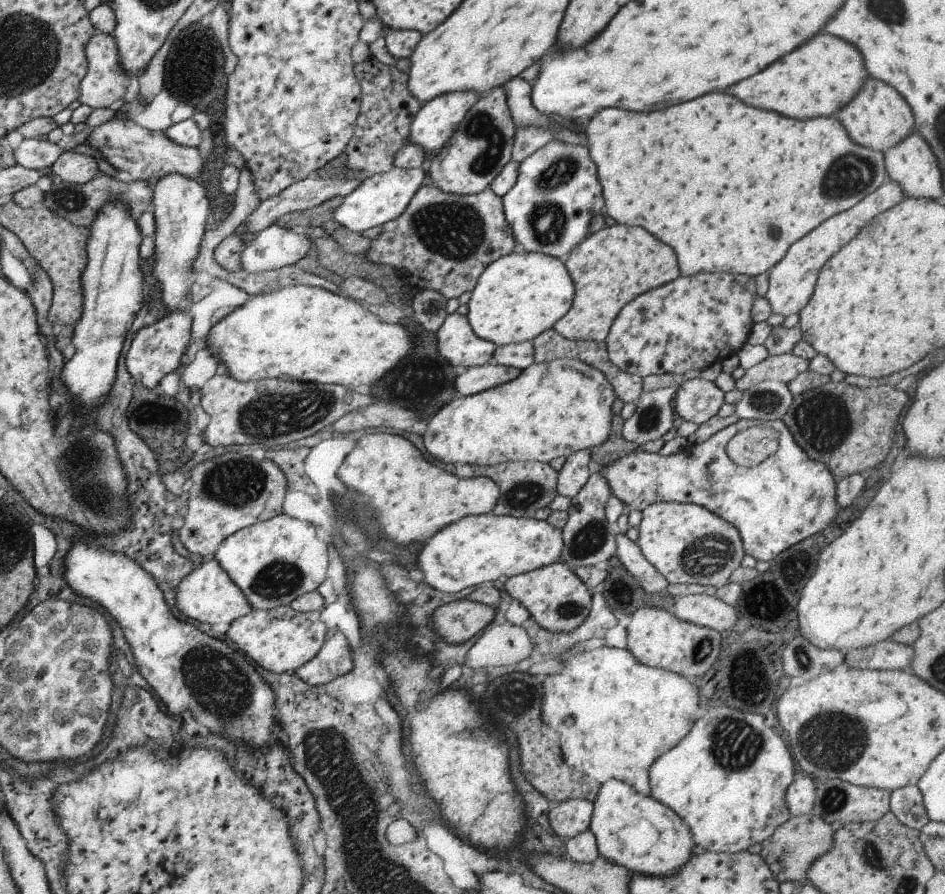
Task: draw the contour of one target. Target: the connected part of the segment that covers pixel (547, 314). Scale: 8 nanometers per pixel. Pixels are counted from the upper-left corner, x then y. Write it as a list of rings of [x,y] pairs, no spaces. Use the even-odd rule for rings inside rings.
[[[543,253],[501,256],[485,267],[471,290],[465,315],[470,328],[495,346],[530,341],[549,330],[571,306],[574,286],[564,260]]]

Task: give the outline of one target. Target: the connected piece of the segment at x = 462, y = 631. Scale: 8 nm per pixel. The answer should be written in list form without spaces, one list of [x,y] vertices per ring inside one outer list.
[[[468,599],[445,604],[433,614],[433,628],[447,642],[465,642],[493,620],[495,609]]]

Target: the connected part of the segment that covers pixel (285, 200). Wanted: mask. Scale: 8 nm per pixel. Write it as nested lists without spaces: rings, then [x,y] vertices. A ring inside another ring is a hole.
[[[362,174],[362,177],[354,179],[344,178],[330,178],[330,177],[317,177],[315,175],[306,176],[303,180],[290,184],[287,188],[284,188],[279,194],[275,196],[263,199],[259,204],[258,208],[254,210],[246,219],[242,222],[246,230],[244,232],[259,232],[269,225],[273,225],[275,219],[282,214],[296,213],[297,211],[304,211],[305,209],[313,208],[314,206],[320,205],[321,203],[332,199],[333,197],[351,194],[359,185],[363,178],[367,176],[373,176],[373,174]]]

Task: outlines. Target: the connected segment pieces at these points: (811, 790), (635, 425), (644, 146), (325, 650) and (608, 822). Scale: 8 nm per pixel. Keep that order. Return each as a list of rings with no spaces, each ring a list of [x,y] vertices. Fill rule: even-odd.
[[[803,771],[794,772],[793,782],[785,791],[785,804],[789,809],[791,816],[799,816],[807,813],[813,808],[815,796],[814,778]]]
[[[678,382],[651,392],[641,390],[639,398],[634,401],[634,413],[622,424],[621,436],[637,445],[661,439],[673,425],[671,400],[675,396],[675,390],[679,390]]]
[[[719,92],[705,94],[691,102],[681,102],[671,108],[663,108],[663,110],[655,110],[655,112],[625,112],[619,108],[605,108],[605,110],[597,112],[585,124],[585,134],[587,134],[585,148],[591,162],[595,164],[595,172],[597,172],[601,190],[603,190],[605,212],[615,222],[627,224],[627,226],[641,226],[647,232],[651,232],[657,240],[671,246],[677,254],[679,270],[683,276],[691,276],[695,272],[731,272],[731,274],[739,274],[739,276],[753,277],[764,273],[781,260],[781,256],[785,254],[785,250],[789,248],[791,242],[797,242],[799,238],[803,238],[805,234],[809,233],[809,230],[817,228],[829,216],[851,208],[855,202],[859,202],[859,198],[865,198],[867,194],[871,194],[871,190],[877,190],[877,186],[881,186],[887,179],[882,154],[851,142],[847,138],[845,128],[835,120],[835,117],[825,118],[825,120],[823,118],[791,120],[777,112],[767,112],[767,110],[757,110],[753,106],[745,106],[745,104],[741,104],[741,100],[733,98],[731,94],[719,94]],[[761,226],[769,226],[769,230],[773,232],[773,238],[769,242],[765,242],[761,248],[749,248],[753,234],[757,234],[757,230],[761,230]]]
[[[329,628],[319,653],[303,666],[299,666],[294,674],[307,685],[322,686],[341,674],[347,674],[353,666],[351,653],[343,632]]]
[[[611,779],[599,783],[591,806],[593,810],[587,831],[595,838],[598,855],[625,867],[633,875],[673,875],[693,855],[696,844],[690,828],[677,814],[655,798],[639,794],[621,781]]]

